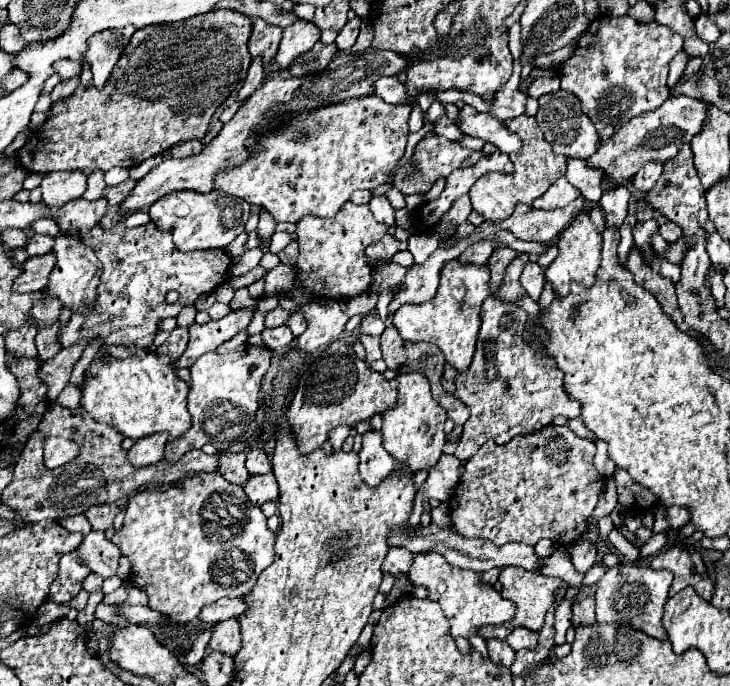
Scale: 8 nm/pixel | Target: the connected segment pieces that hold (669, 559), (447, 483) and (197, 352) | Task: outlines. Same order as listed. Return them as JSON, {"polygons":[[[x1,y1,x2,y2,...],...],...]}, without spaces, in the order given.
{"polygons":[[[671,547,667,549,665,553,659,553,653,557,651,561,651,567,653,569,667,569,675,575,673,579,673,585,671,585,671,595,679,593,681,589,685,587,693,587,703,599,711,599,713,595,713,581,711,579,705,579,701,577,697,571,695,571,695,565,687,553,687,549,681,549,681,547]],[[447,453,441,455,437,467,429,471,429,477,425,479,423,487,415,495,415,503,413,503,413,511,411,511,411,517,409,517,409,525,417,525,419,523,419,517,423,513,423,503,429,501,431,497,437,497,439,501,449,499,449,495,453,493,455,485,459,483,459,477,457,477,459,465,461,465,461,461,455,459,453,455,447,455]],[[237,309,231,311,227,317,217,321,207,321,205,325,193,323,189,327,189,343,185,353,177,359,177,367,191,367,193,361,207,351,215,351,221,343,235,337,239,331,247,329,251,319,255,315,255,309]]]}

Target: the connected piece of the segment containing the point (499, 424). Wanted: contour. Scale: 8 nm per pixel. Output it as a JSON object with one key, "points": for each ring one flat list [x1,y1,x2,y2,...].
{"points":[[497,297,483,301,477,351,467,373,455,377,455,397,471,409,471,417,463,425,455,449,455,457,461,461,473,457,489,439,503,445,515,435,533,433,549,425,555,415,581,417,579,401,563,393,563,371,557,369,555,359,549,357,539,343,529,339,525,325,527,313,517,303,505,303]]}

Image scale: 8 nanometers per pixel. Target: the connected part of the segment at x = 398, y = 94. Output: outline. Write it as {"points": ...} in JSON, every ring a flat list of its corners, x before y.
{"points":[[381,77,375,83,375,95,379,95,383,101,391,105,407,101,407,89,403,89,403,83,397,77]]}

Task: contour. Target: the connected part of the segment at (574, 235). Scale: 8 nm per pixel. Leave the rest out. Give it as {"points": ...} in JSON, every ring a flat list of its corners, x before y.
{"points":[[587,211,579,213,575,217,575,221,571,221,571,225,559,235,557,247,559,247,559,255,555,257,555,261,545,271,547,281,553,285,555,297,565,297,569,293,571,281,595,283,595,273,599,269,599,263,601,263,601,235,595,231,595,225,591,223]]}

